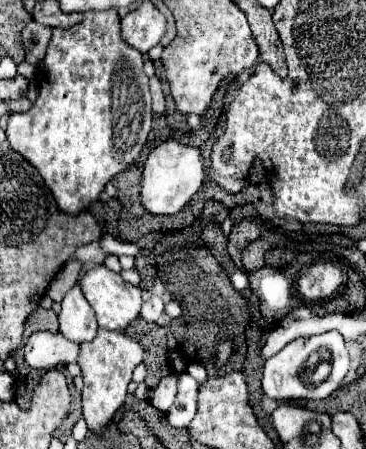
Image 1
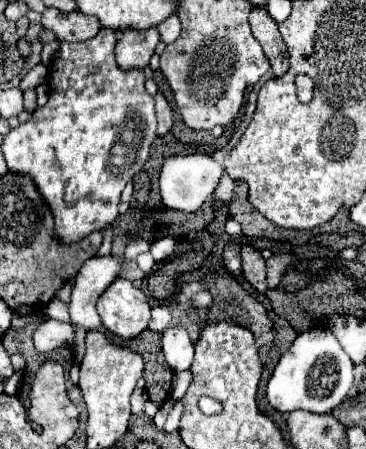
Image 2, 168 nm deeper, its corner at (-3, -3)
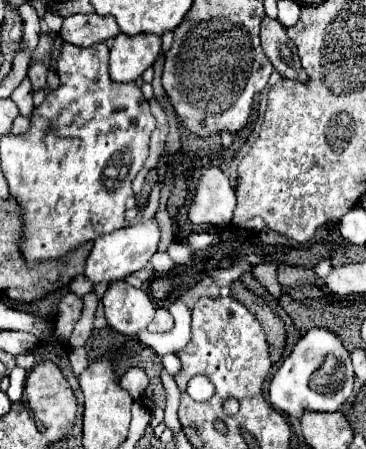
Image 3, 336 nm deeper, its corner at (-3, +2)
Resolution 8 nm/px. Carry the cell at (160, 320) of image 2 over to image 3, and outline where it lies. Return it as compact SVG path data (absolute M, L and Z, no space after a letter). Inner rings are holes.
M158 308L158 310L156 310L156 318L154 318L152 324L148 326L148 330L150 330L150 332L168 332L168 330L172 330L172 326L174 326L172 314L170 314L166 308Z

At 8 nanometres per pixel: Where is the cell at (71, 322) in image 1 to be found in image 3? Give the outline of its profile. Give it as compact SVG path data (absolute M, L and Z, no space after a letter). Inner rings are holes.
M156 216L150 220L140 220L136 226L126 226L122 230L104 234L94 240L84 274L92 282L114 282L126 278L150 262L152 254L158 248L158 242L160 242L160 226Z

